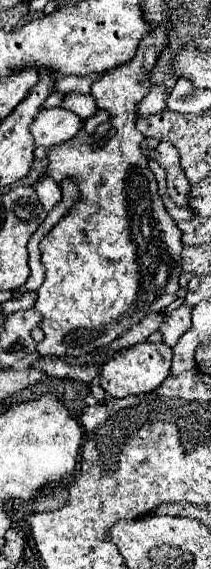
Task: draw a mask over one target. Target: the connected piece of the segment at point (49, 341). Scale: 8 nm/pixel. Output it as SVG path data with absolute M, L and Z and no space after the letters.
M162 31L162 35L148 35L140 41L140 47L130 63L116 67L92 85L92 97L96 99L100 109L106 109L110 113L112 127L116 129L114 137L104 147L96 147L94 135L88 137L88 133L80 129L80 135L74 137L74 141L56 145L48 153L46 175L56 179L58 183L64 177L72 177L74 181L78 181L82 195L80 201L40 243L46 277L42 287L36 291L38 299L34 309L42 315L40 329L44 331L44 339L36 345L36 351L42 357L78 357L82 353L92 353L122 337L144 315L162 311L176 299L176 291L180 287L178 279L182 273L182 231L176 227L174 219L166 213L160 201L158 183L148 167L146 153L140 149L144 137L134 127L136 103L150 91L150 71L158 61L166 41L166 31Z

